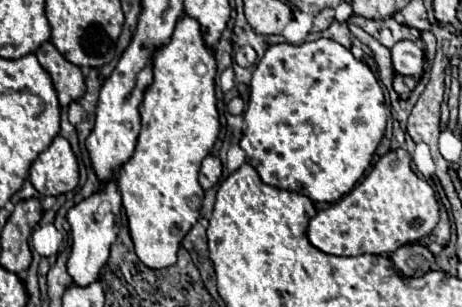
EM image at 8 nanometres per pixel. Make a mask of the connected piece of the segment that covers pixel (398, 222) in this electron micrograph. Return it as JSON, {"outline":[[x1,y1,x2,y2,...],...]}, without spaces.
{"outline":[[397,148,379,158,369,176,345,198,317,212,317,216,309,220,307,238,315,248,333,256,387,256,405,242,417,242,427,236,437,222,439,204,433,188,411,170,409,152]]}

